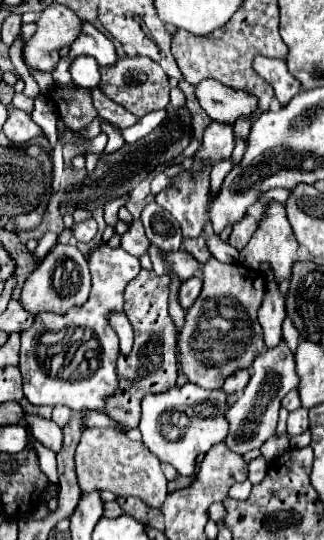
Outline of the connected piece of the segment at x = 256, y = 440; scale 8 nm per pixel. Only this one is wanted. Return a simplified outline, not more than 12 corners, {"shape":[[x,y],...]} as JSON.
{"shape":[[285,340],[253,362],[227,410],[227,448],[273,436],[283,396],[299,386]]}

